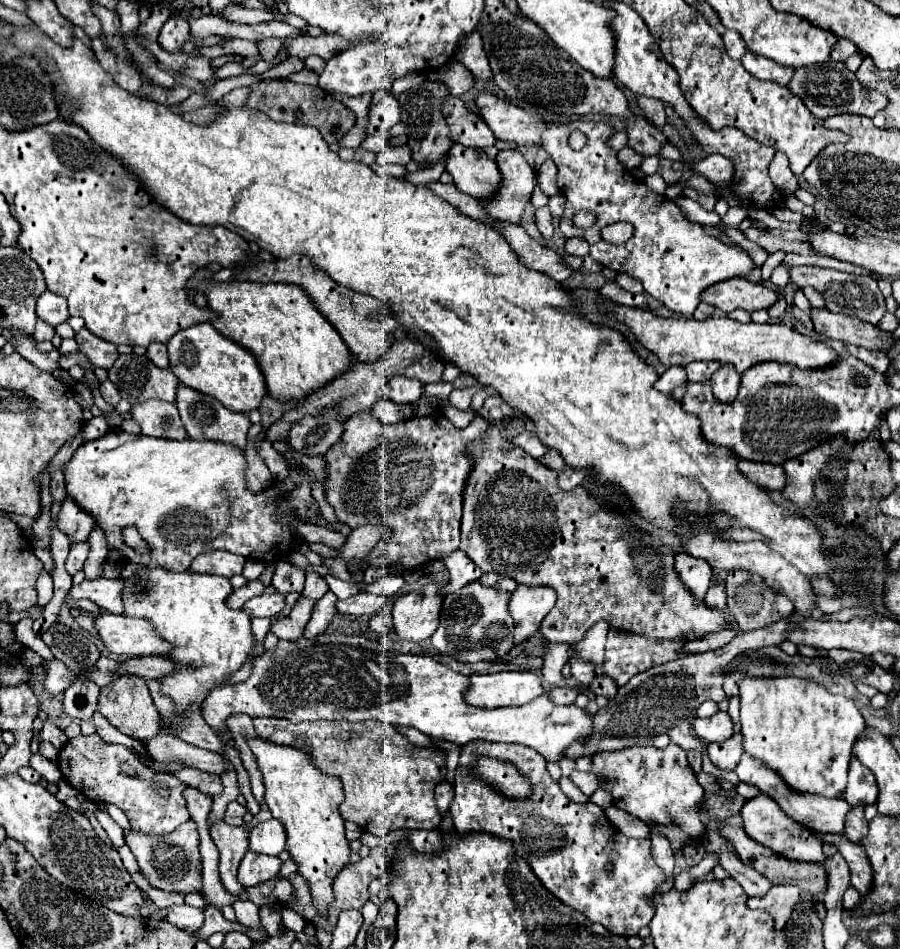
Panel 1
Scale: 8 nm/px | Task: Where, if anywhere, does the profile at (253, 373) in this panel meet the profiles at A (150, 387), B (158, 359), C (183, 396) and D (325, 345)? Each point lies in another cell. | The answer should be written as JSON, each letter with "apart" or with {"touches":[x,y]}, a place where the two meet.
{"A":{"touches":[175,375]},"B":{"touches":[167,355]},"C":{"touches":[214,399]},"D":{"touches":[244,349]}}

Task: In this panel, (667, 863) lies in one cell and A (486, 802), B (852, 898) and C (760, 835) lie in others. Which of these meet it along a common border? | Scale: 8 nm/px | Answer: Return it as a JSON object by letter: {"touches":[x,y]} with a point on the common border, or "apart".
{"A":{"touches":[654,858]},"B":"apart","C":"apart"}

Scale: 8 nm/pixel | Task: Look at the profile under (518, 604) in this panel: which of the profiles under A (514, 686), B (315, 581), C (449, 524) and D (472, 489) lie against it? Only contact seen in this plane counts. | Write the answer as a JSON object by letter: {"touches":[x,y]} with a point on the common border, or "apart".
{"A":"apart","B":"apart","C":"apart","D":{"touches":[554,604]}}

